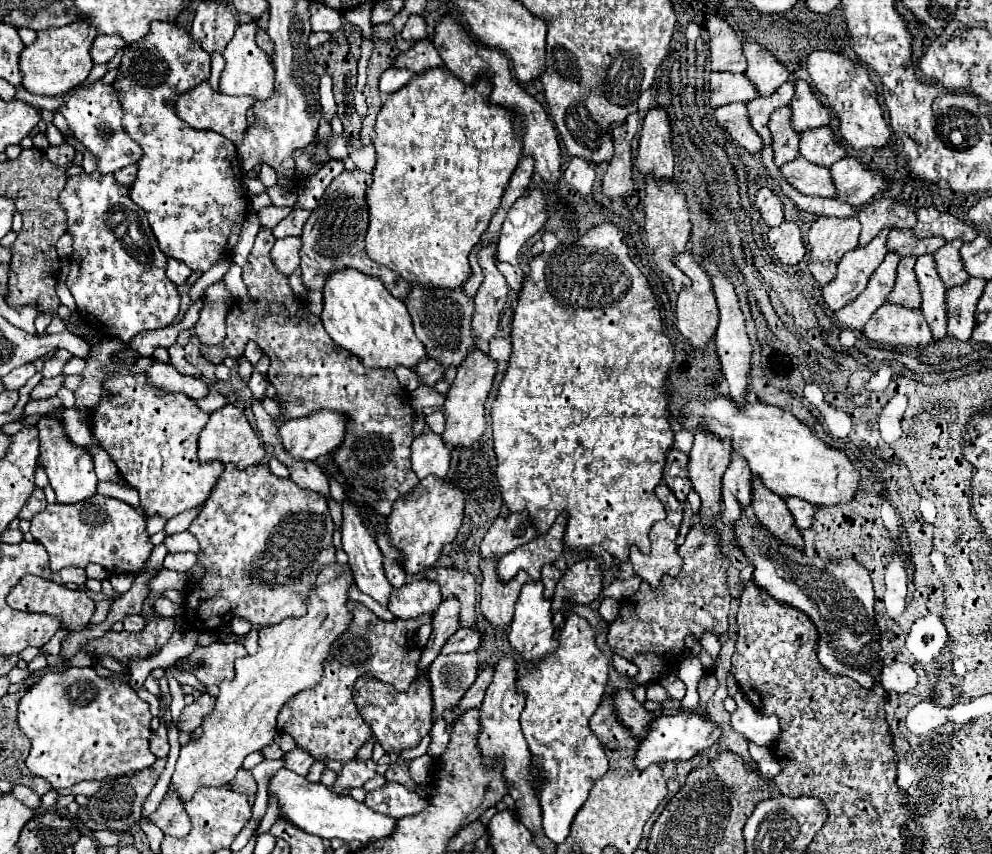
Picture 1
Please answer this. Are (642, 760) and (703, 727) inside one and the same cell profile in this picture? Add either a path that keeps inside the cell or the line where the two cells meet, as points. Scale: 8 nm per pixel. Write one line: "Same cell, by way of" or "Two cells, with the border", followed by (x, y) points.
Same cell, by way of (680, 735)

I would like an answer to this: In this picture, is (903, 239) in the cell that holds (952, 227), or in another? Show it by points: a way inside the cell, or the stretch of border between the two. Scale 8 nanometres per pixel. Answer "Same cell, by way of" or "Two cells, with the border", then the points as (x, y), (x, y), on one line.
Two cells, with the border (913, 229), (915, 236), (918, 236), (919, 238), (942, 236), (945, 240), (947, 240), (947, 242)

